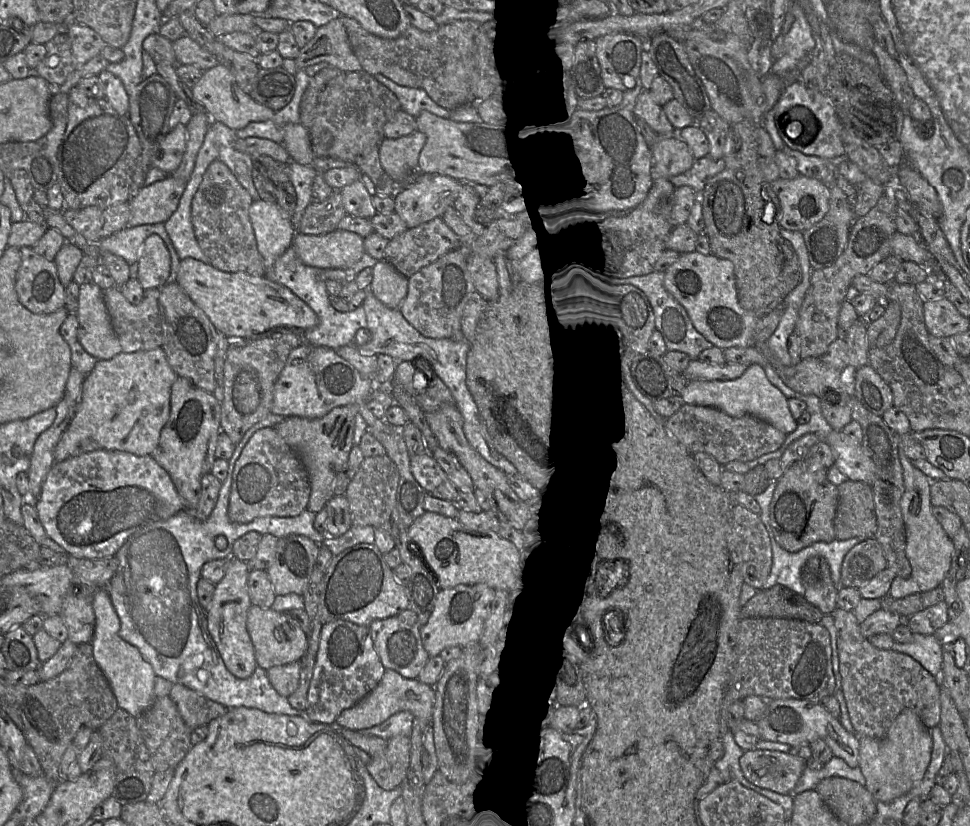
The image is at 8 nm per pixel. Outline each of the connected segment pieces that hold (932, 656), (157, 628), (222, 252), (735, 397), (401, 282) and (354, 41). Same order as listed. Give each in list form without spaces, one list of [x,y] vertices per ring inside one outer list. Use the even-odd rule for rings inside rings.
[[[915,634],[910,643],[898,643],[894,641],[895,649],[893,651],[907,654],[919,662],[936,681],[943,684],[943,647],[933,635]]]
[[[269,413],[250,427],[235,445],[217,503],[205,521],[199,521],[194,513],[182,510],[165,521],[150,524],[132,534],[115,555],[118,567],[105,589],[120,619],[119,637],[139,650],[157,676],[191,688],[228,709],[243,706],[309,719],[305,710],[293,708],[287,698],[274,689],[265,669],[257,666],[253,674],[245,679],[237,678],[227,670],[208,631],[206,612],[196,592],[203,565],[212,560],[233,557],[235,541],[250,531],[277,538],[303,535],[318,545],[326,538],[314,528],[316,513],[308,509],[295,517],[261,517],[247,524],[233,523],[228,517],[233,469],[243,448],[256,431],[274,427],[284,419],[281,415]],[[220,535],[227,539],[227,547],[223,550],[215,545],[215,539]]]
[[[214,160],[209,165],[192,200],[191,220],[197,242],[214,268],[225,272],[244,272],[252,276],[265,276],[263,258],[258,251],[249,216],[249,209],[253,201],[248,190],[239,183],[225,163]]]
[[[758,364],[750,365],[739,378],[734,380],[688,381],[680,398],[684,404],[716,408],[730,417],[756,417],[771,424],[785,435],[794,432],[798,427],[789,411],[788,399],[770,384],[764,368]]]
[[[378,260],[372,267],[369,290],[389,308],[398,308],[408,292],[408,278],[385,260]]]
[[[342,16],[342,22],[352,50],[367,73],[381,74],[398,85],[422,88],[436,104],[448,110],[484,99],[481,98],[480,89],[480,58],[477,57],[477,37],[482,23],[473,20],[451,21],[451,25],[443,24],[437,32],[419,30],[410,25],[399,37],[386,39],[371,34],[351,17]]]

